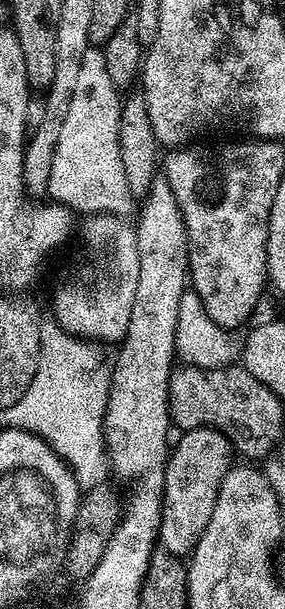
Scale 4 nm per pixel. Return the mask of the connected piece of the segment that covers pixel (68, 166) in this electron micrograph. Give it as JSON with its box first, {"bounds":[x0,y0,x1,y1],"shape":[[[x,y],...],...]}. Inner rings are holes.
{"bounds":[47,48,136,216],"shape":[[[90,48],[80,64],[76,90],[52,158],[47,188],[55,203],[71,206],[74,210],[119,216],[129,215],[129,210],[135,209],[136,198],[124,180],[124,164],[120,164],[118,129],[123,99],[118,98],[118,94],[119,87],[114,85],[112,76],[108,76],[104,52],[101,48]]]}

